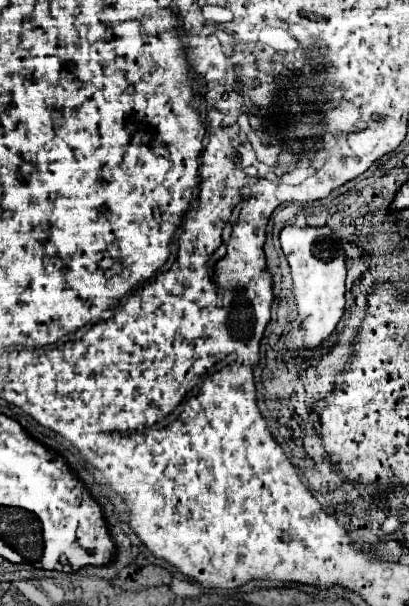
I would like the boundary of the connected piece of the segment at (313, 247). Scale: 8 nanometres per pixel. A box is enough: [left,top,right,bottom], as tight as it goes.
[280,225,346,347]

